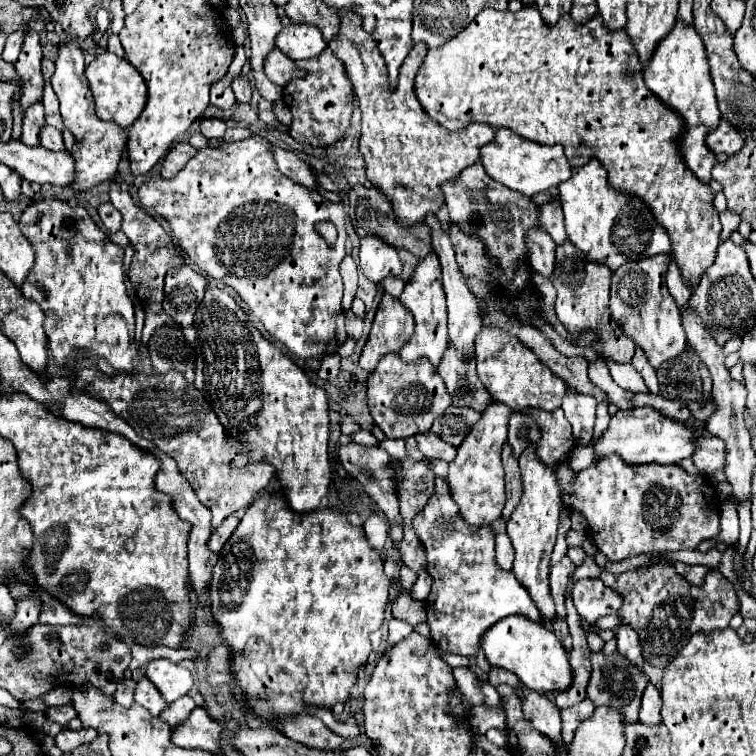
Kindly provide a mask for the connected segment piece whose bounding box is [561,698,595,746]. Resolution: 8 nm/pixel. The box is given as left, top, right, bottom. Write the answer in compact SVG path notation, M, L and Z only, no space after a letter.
M585 698L583 702L561 710L561 738L563 742L569 746L573 736L575 736L575 728L579 728L579 724L587 718L591 718L595 710L595 704L591 704L589 698Z

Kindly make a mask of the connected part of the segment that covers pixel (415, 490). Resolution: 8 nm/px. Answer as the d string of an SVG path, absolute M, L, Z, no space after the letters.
M401 460L395 466L395 474L401 516L411 522L435 494L435 472L429 468L429 460Z

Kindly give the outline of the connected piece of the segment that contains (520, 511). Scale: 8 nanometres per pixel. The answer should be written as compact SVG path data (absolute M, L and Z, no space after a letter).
M529 448L519 456L519 466L521 466L521 480L523 480L523 496L519 506L513 510L511 518L507 520L507 534L515 548L513 574L527 588L539 612L549 624L555 618L555 604L549 594L549 558L551 558L555 538L557 538L557 528L559 528L561 490L557 484L555 470L535 456L535 448Z

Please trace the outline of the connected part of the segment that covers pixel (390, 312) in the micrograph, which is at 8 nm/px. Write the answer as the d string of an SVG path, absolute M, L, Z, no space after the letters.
M383 294L383 300L377 308L369 340L359 358L359 366L371 372L377 362L391 352L399 352L403 344L413 336L413 316L411 312L389 294Z

